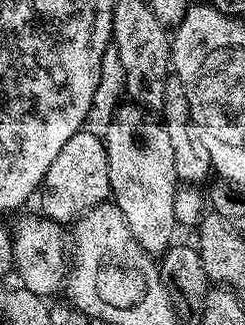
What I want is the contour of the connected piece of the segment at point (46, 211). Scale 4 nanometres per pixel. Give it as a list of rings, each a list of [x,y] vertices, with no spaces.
[[[89,130],[72,134],[68,142],[64,142],[64,150],[56,154],[52,166],[48,166],[48,174],[40,189],[42,196],[41,215],[48,220],[55,220],[60,225],[70,226],[98,204],[111,199],[110,170],[106,141]]]

